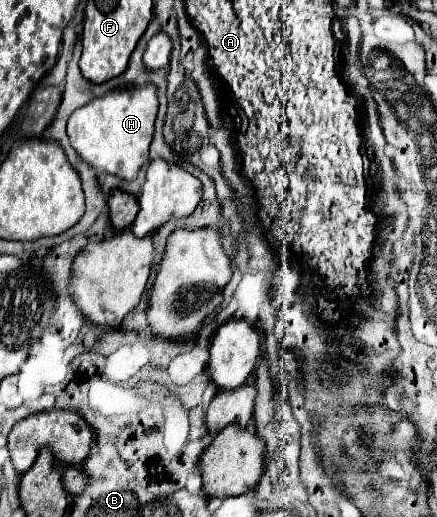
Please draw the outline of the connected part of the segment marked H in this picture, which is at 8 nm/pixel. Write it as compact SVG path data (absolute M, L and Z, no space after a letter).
M152 83L132 87L130 97L122 97L122 91L110 91L82 105L70 115L68 137L76 153L96 171L104 171L132 181L136 179L140 167L148 161L148 147L154 133L156 113L158 89Z

